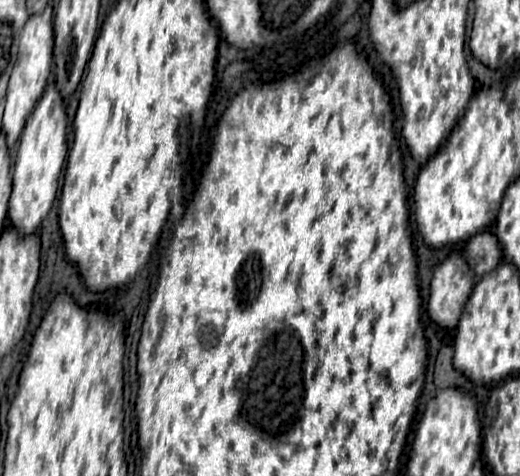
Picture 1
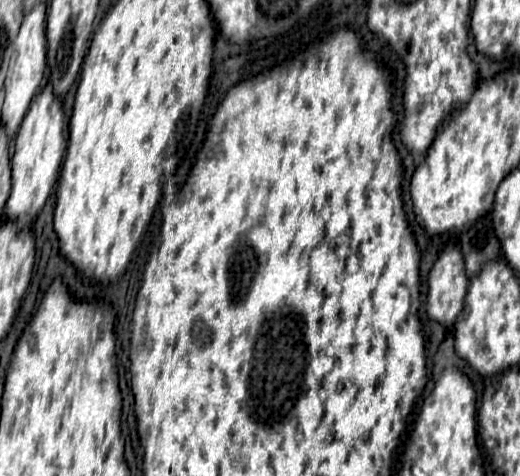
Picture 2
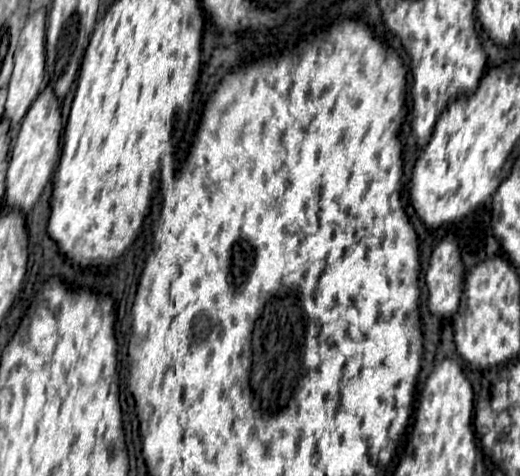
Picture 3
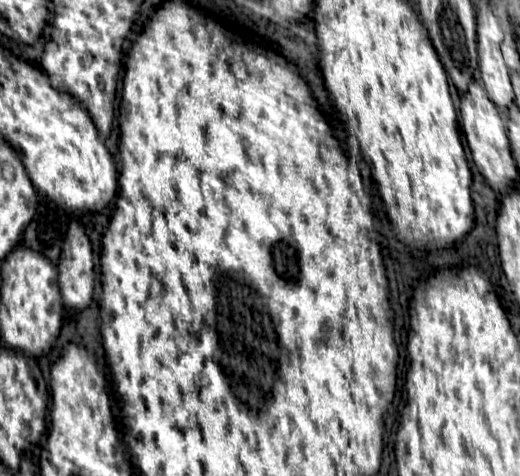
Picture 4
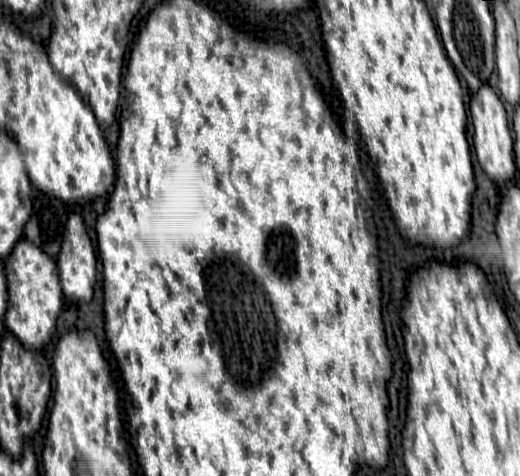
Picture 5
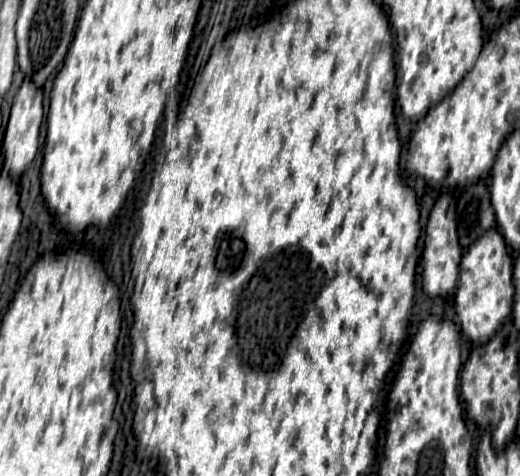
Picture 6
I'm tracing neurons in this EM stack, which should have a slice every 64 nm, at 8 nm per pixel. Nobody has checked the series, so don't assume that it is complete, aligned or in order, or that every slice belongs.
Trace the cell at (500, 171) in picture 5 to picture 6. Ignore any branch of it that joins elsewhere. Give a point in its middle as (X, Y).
(22, 136)

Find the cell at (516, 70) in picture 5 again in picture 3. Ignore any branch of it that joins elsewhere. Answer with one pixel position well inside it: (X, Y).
(24, 87)

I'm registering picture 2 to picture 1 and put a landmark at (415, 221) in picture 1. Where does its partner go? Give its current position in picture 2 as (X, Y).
(413, 222)

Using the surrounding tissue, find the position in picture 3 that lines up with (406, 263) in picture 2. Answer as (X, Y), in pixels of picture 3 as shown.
(405, 263)

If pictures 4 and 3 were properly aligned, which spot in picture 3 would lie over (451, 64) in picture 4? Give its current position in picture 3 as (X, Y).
(65, 67)

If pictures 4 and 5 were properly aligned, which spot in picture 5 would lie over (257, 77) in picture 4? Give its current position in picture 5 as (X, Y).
(255, 79)

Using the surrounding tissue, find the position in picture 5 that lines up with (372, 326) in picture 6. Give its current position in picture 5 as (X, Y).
(146, 326)

